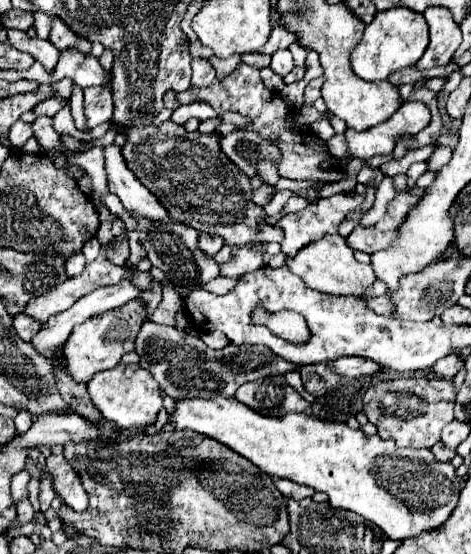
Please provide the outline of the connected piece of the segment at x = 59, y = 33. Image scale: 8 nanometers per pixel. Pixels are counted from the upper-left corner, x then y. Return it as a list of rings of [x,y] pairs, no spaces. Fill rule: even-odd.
[[[51,16],[53,24],[51,24],[51,34],[49,40],[59,48],[79,48],[79,52],[89,54],[91,52],[91,42],[87,42],[83,36],[71,32],[71,28],[59,18],[59,16]]]

